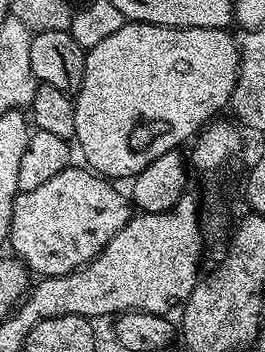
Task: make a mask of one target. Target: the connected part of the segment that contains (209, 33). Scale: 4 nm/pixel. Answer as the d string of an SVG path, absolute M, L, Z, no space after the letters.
M127 21L119 31L106 36L97 46L86 50L85 71L81 79L81 87L73 97L75 102L74 140L79 141L79 149L83 152L84 159L87 160L84 161L86 168L108 179L116 179L115 177L130 179L141 171L145 171L145 167L149 167L149 163L153 163L153 159L158 159L169 151L179 149L183 147L183 144L186 146L204 126L214 122L222 114L219 112L230 106L233 87L239 78L239 46L236 38L234 36L231 38L229 34L227 29L202 29L201 27L174 29L168 25L150 25L144 21Z

